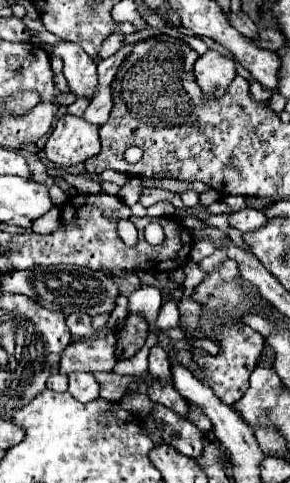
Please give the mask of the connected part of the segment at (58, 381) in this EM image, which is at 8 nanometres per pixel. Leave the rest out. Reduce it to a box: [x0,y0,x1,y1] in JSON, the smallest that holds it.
[46,374,68,392]

